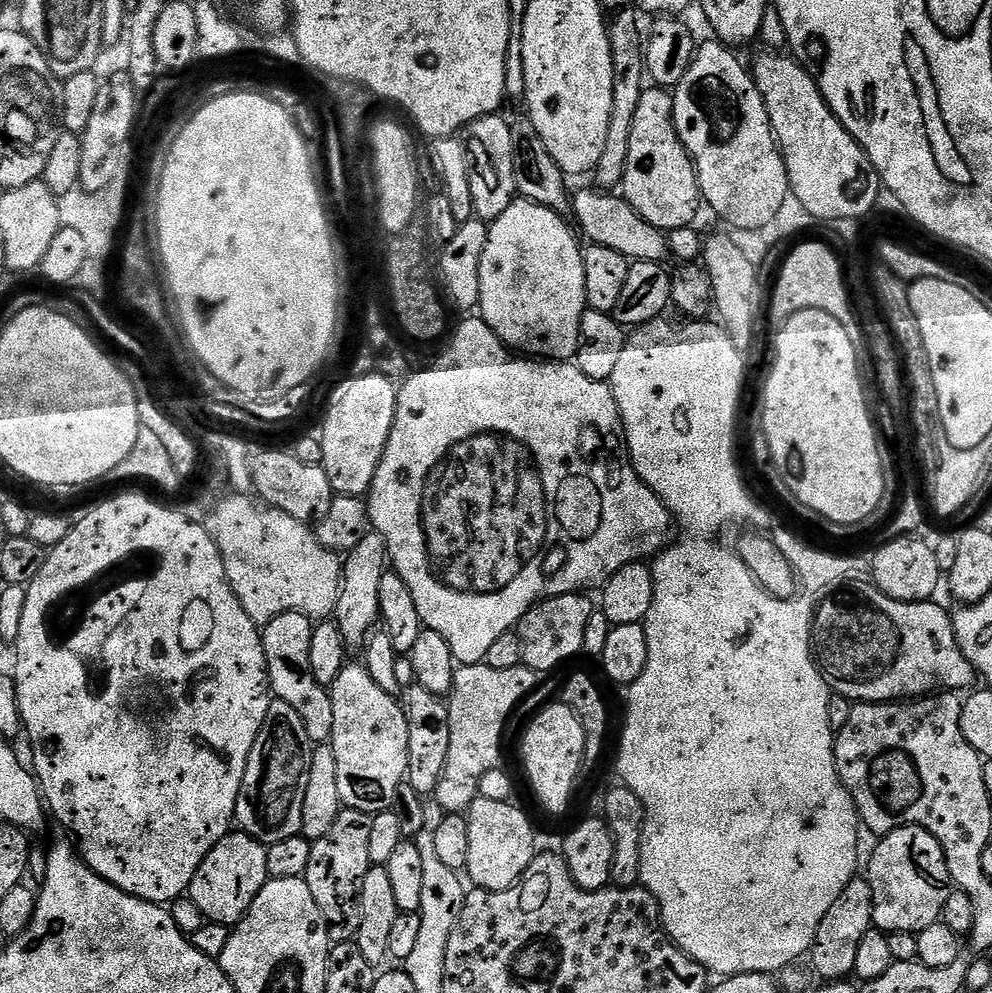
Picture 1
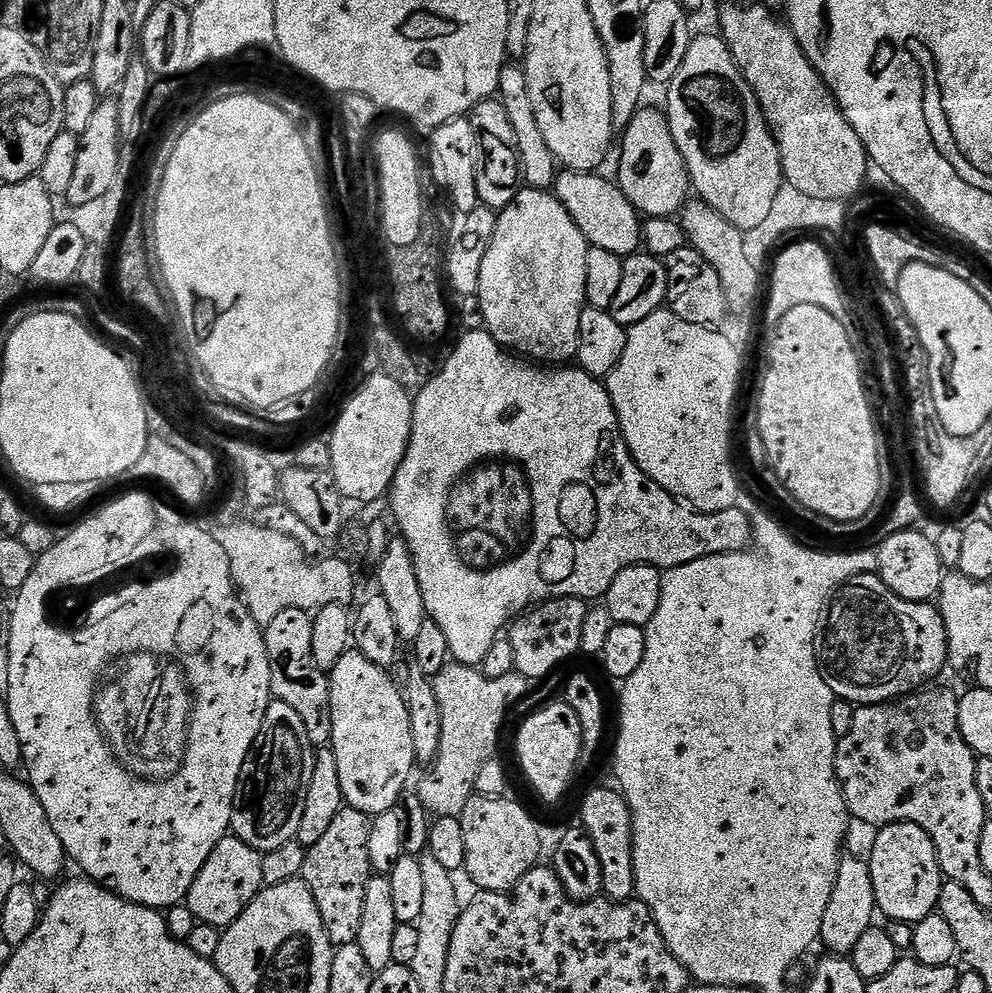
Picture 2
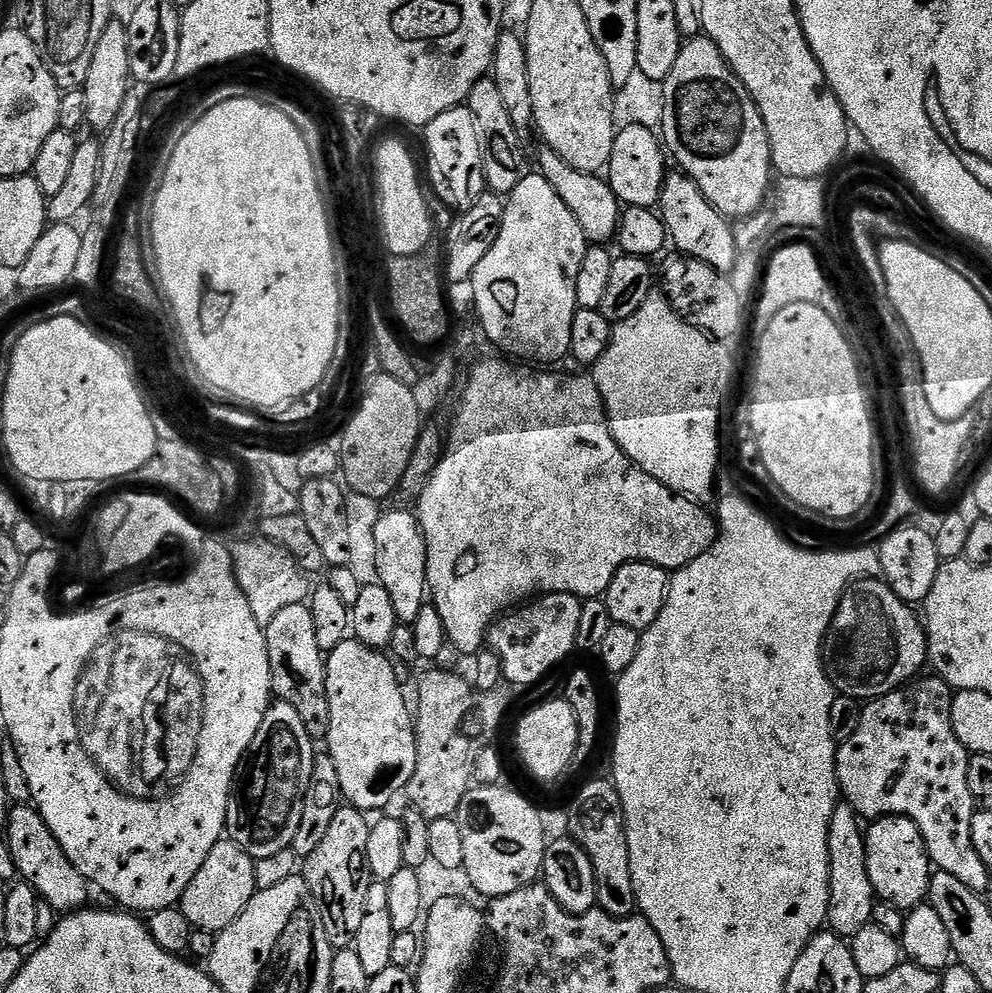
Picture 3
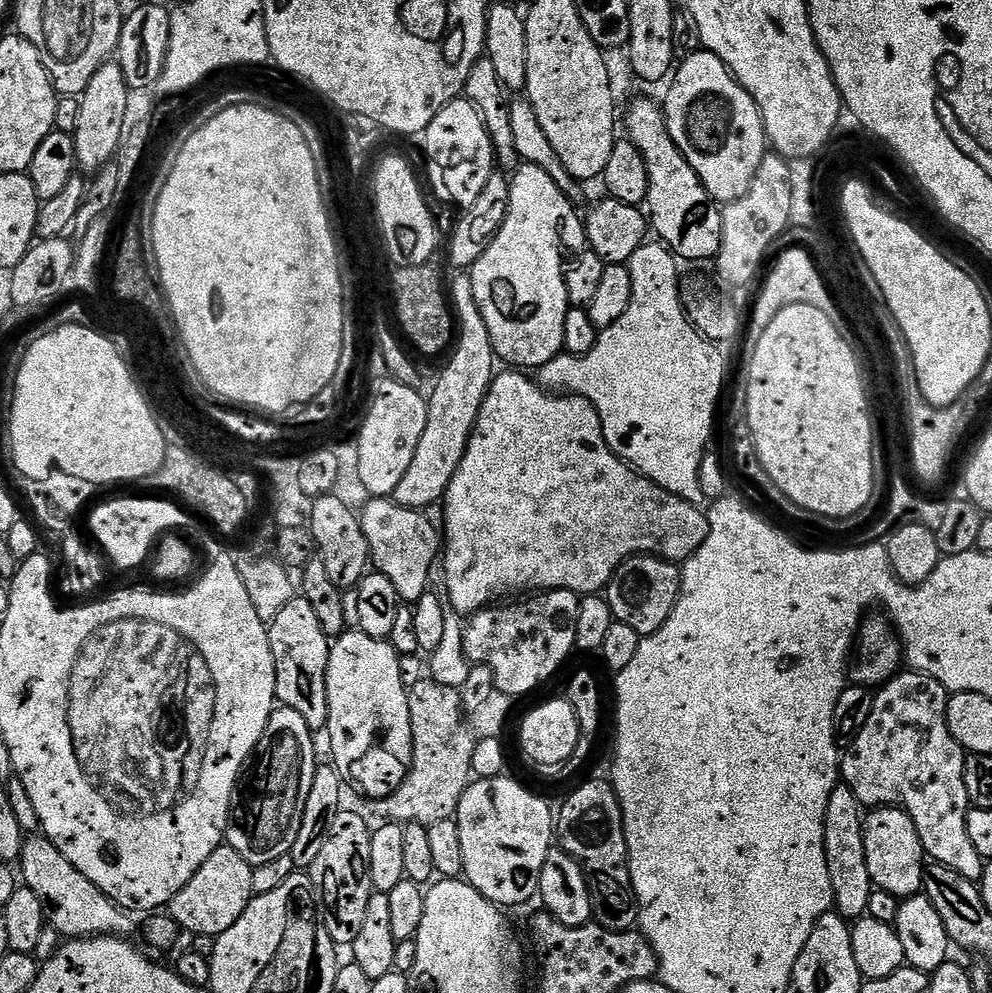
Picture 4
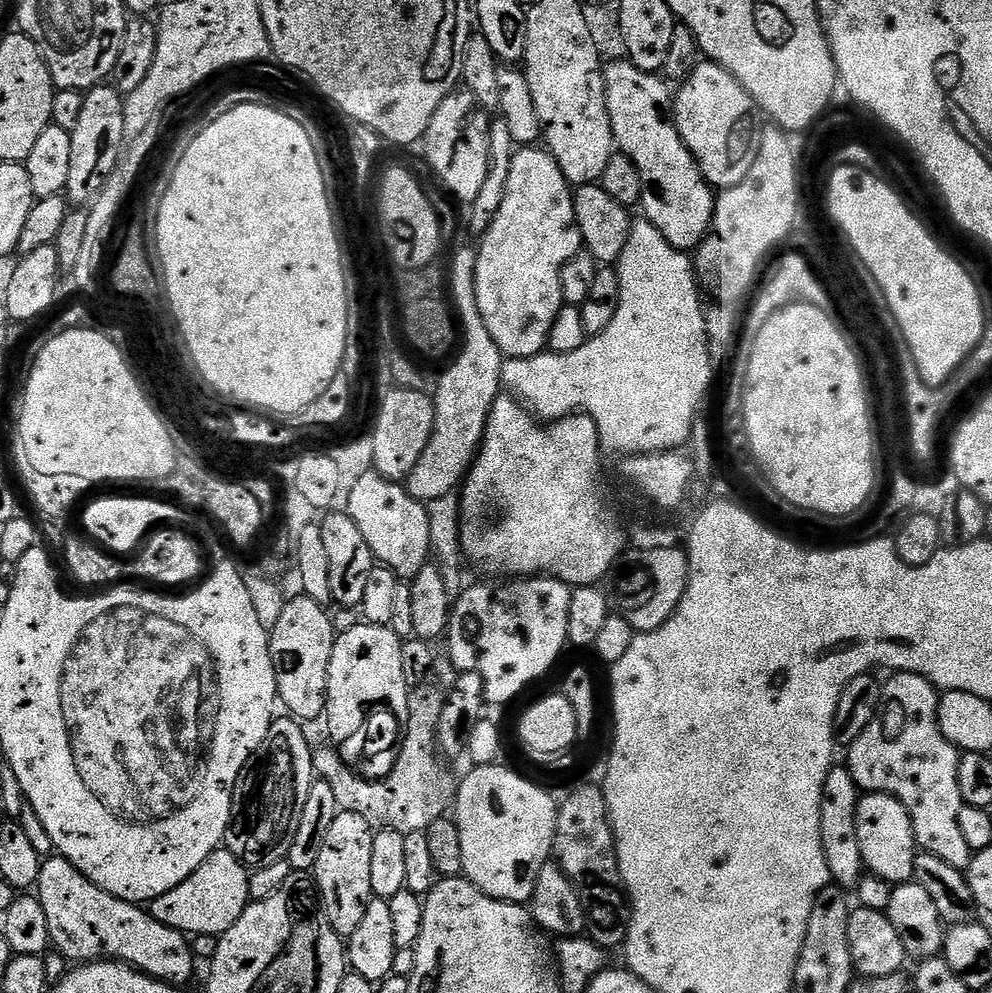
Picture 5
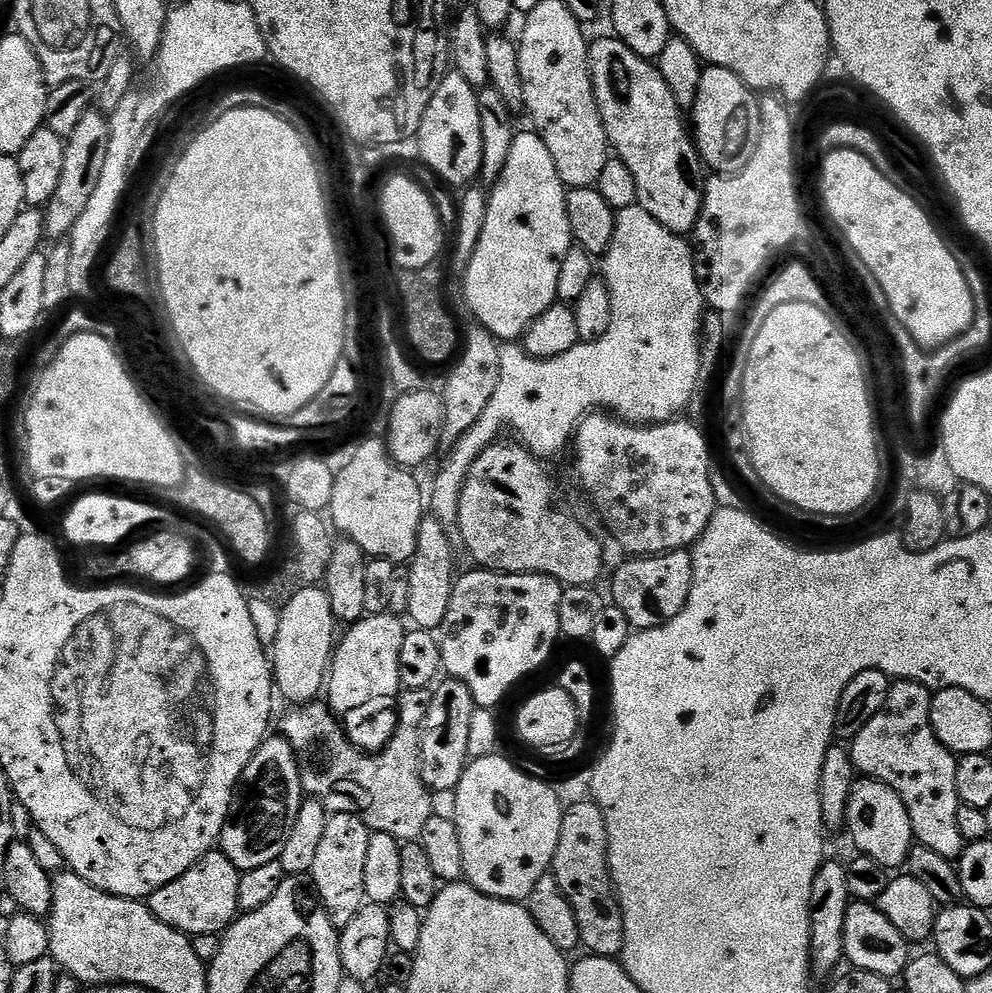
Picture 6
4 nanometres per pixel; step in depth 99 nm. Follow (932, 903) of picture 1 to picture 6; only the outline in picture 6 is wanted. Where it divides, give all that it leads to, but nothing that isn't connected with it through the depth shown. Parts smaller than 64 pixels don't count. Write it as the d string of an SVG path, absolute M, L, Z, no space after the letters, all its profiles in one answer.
M857 779L848 799L844 823L859 855L874 858L874 862L889 870L900 870L907 865L908 855L914 846L912 823L902 798L898 798L890 786L877 780Z

